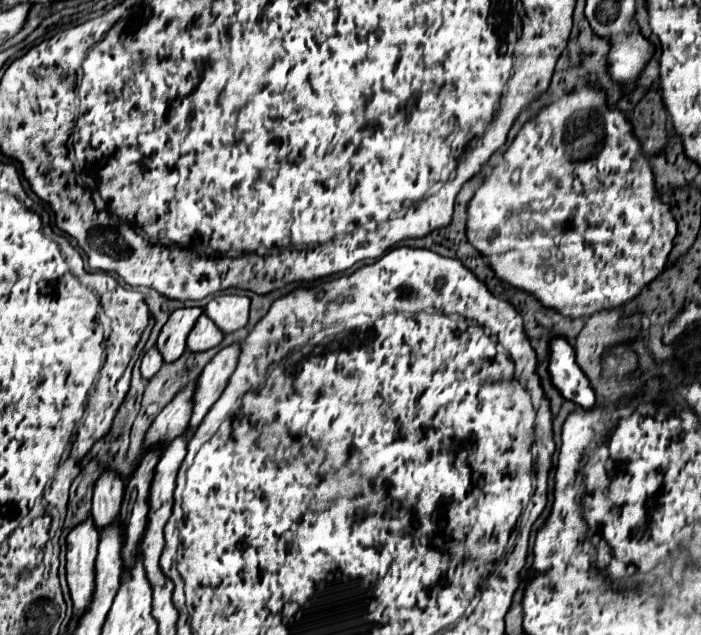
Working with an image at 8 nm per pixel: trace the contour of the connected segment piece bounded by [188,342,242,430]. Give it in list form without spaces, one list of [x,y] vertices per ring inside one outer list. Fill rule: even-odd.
[[[234,342],[230,346],[224,346],[206,364],[206,368],[200,374],[200,380],[198,380],[198,388],[196,388],[196,396],[194,396],[194,412],[192,412],[192,420],[190,420],[188,428],[196,430],[202,422],[202,418],[206,416],[206,412],[212,408],[212,404],[224,392],[226,382],[228,382],[228,378],[232,376],[234,368],[236,368],[240,348],[242,348],[242,342]]]

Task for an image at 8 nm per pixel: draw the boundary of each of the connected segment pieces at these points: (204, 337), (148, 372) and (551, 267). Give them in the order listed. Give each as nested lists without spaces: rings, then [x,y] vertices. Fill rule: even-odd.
[[[202,314],[194,326],[194,330],[188,336],[188,350],[192,352],[204,352],[210,350],[214,346],[218,346],[224,338],[224,332],[220,332],[220,328],[216,328],[216,324],[212,324],[212,320]]]
[[[150,348],[150,350],[144,354],[144,358],[142,358],[142,368],[140,368],[144,380],[152,378],[152,376],[160,370],[160,364],[164,364],[162,356],[156,352],[156,348]]]
[[[598,86],[578,88],[572,94],[562,96],[560,100],[552,102],[536,118],[528,120],[520,128],[512,146],[504,154],[504,160],[496,166],[492,176],[484,182],[482,188],[476,190],[474,198],[470,200],[466,228],[468,228],[468,240],[476,246],[478,252],[482,252],[484,256],[490,258],[490,266],[496,272],[496,278],[500,278],[502,282],[508,282],[520,290],[534,294],[544,306],[556,308],[562,316],[570,316],[570,318],[588,318],[594,312],[600,312],[604,308],[622,306],[624,302],[638,296],[640,290],[664,270],[666,258],[672,250],[672,240],[676,236],[676,220],[670,214],[670,208],[656,200],[656,188],[654,188],[650,162],[646,160],[646,156],[642,156],[640,144],[634,138],[626,116],[620,110],[606,108],[606,98]],[[548,272],[552,272],[552,276],[554,276],[550,282],[546,280]]]

